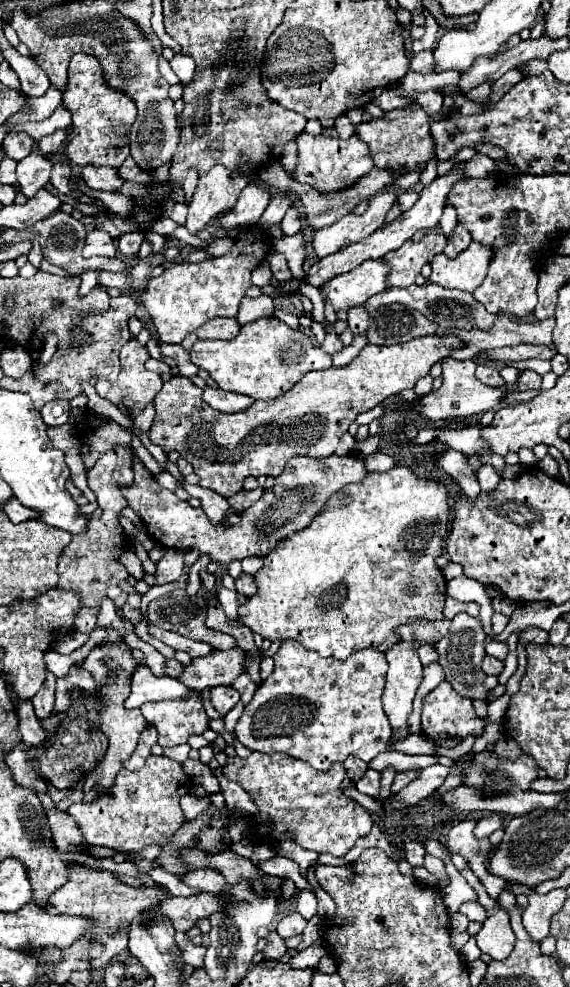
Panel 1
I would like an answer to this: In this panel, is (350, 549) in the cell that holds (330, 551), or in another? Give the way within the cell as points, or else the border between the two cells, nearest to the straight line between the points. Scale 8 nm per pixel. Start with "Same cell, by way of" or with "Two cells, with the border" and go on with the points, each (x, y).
Same cell, by way of (341, 553)

